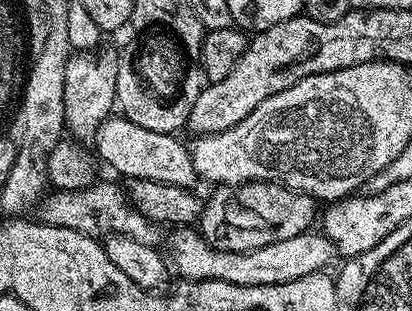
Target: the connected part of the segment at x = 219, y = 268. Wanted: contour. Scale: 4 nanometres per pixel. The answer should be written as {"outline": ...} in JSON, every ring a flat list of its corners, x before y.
{"outline":[[193,226,176,229,172,234,168,255,175,272,177,267,176,275,186,280,222,280,235,286,275,286,295,282,295,278,303,278,307,274,324,272,335,257,334,244,317,230,286,238,284,242,271,242,271,246,250,252,223,252,212,248]]}

